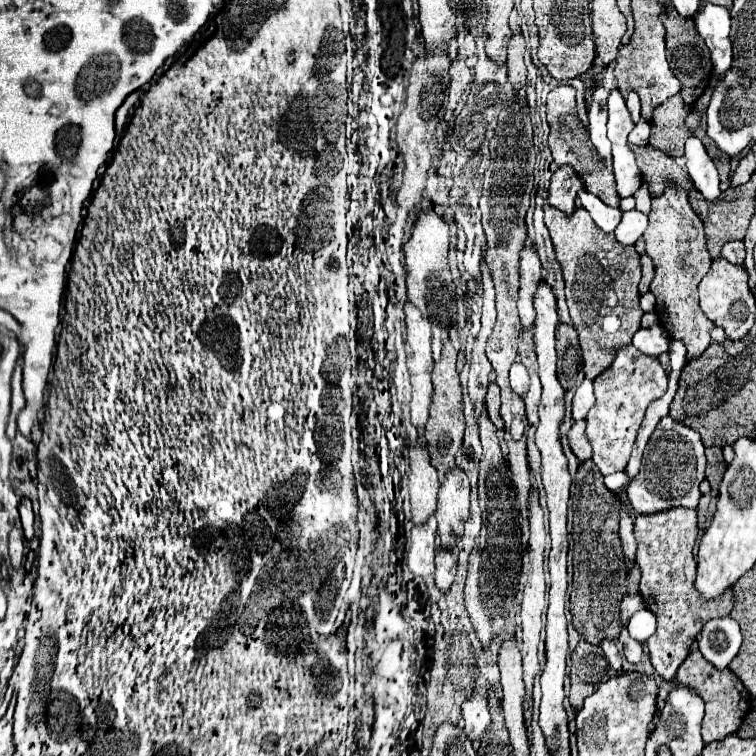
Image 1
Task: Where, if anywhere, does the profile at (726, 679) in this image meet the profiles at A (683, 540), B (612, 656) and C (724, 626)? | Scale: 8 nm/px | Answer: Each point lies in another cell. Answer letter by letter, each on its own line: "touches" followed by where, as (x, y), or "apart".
A: touches (681, 663)
B: apart
C: touches (710, 663)

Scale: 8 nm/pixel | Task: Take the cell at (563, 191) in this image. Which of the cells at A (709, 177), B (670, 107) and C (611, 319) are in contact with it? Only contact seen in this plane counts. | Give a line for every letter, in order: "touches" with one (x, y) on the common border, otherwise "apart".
A: apart
B: apart
C: touches (560, 209)

